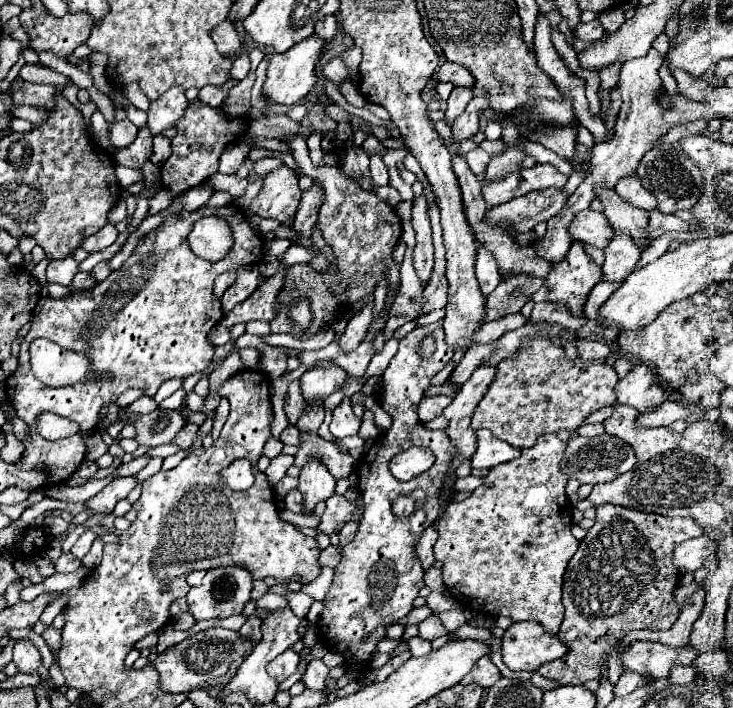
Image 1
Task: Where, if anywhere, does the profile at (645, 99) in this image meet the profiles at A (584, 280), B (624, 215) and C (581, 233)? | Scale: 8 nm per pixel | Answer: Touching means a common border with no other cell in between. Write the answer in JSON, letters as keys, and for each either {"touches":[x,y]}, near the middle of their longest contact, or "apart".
{"A":{"touches":[565,254]},"B":{"touches":[605,186]},"C":{"touches":[571,221]}}

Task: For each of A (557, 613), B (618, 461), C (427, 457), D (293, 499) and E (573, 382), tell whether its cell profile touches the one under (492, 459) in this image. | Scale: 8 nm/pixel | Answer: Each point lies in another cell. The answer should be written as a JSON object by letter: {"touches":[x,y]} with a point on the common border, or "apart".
{"A":{"touches":[507,461]},"B":"apart","C":"apart","D":"apart","E":{"touches":[498,437]}}

